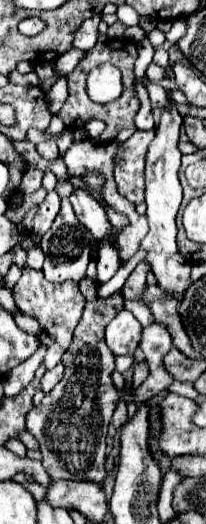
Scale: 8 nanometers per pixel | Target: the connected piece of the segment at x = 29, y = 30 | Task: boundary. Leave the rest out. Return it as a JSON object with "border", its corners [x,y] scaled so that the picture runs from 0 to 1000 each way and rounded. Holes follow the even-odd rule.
{"border":[[[131,32],[92,44],[92,59],[121,63],[121,67],[170,67],[189,63],[199,55],[218,55],[218,44],[189,36],[189,32]],[[180,40],[180,44],[170,44]]]}

